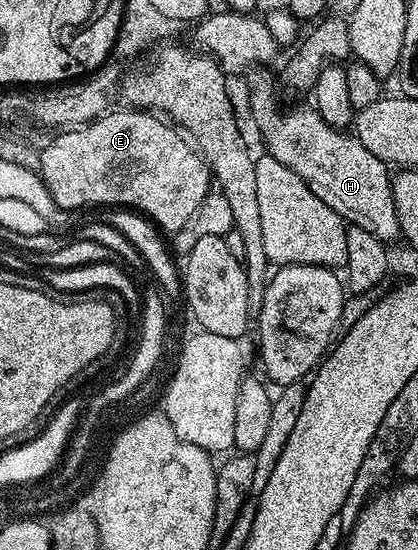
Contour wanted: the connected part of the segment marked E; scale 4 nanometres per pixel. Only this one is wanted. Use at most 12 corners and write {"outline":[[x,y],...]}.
{"outline":[[133,107],[62,131],[59,209],[129,207],[173,235],[212,192],[197,148]]}

